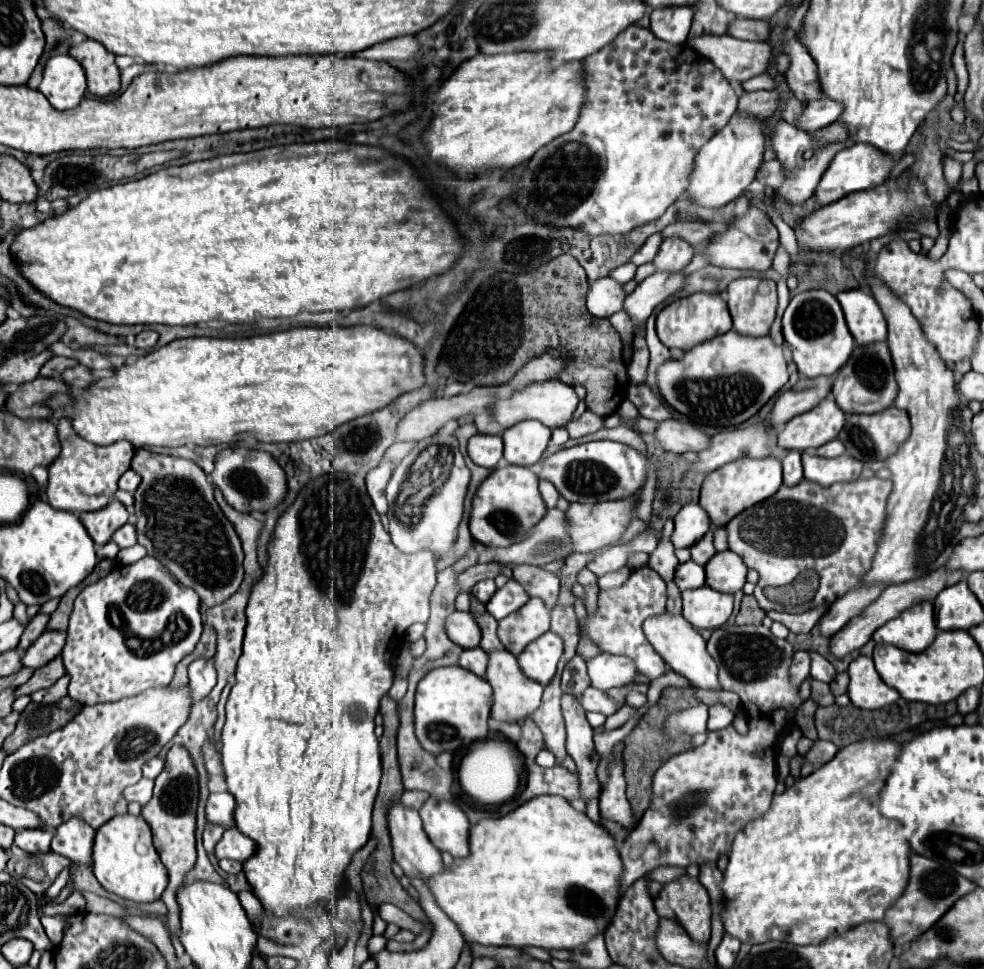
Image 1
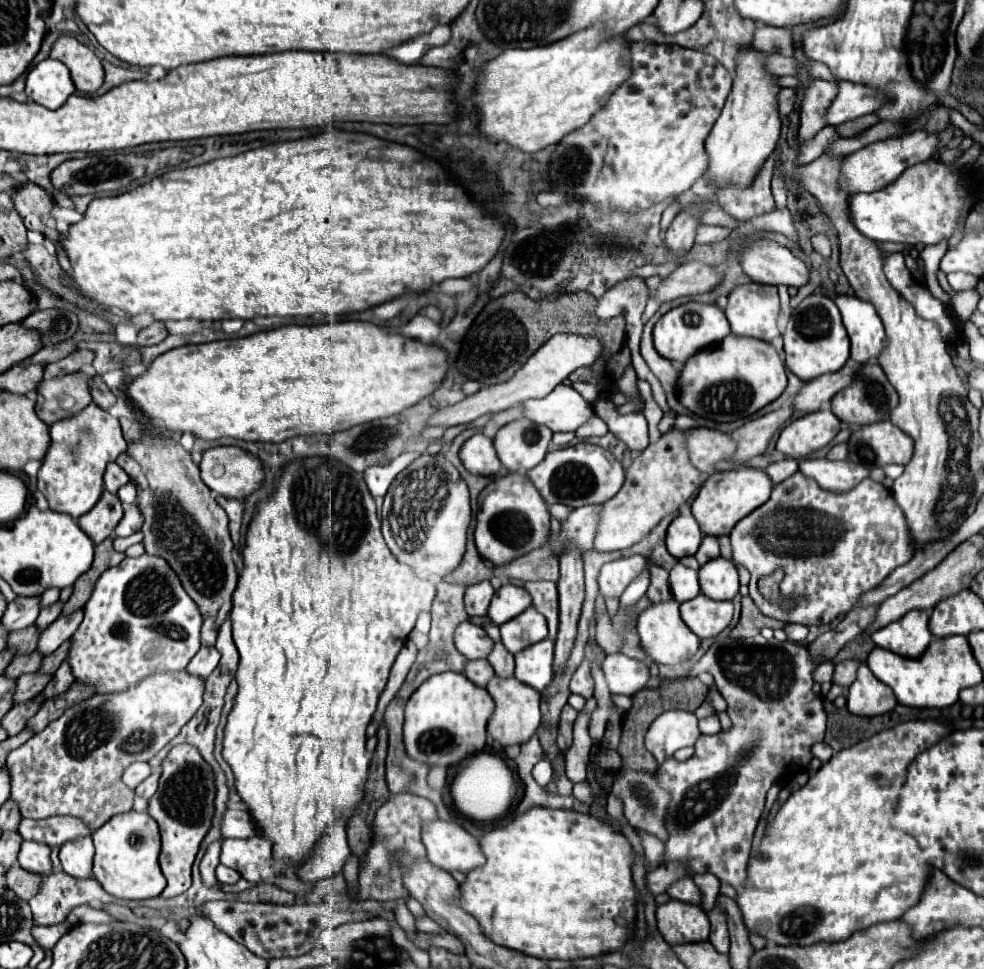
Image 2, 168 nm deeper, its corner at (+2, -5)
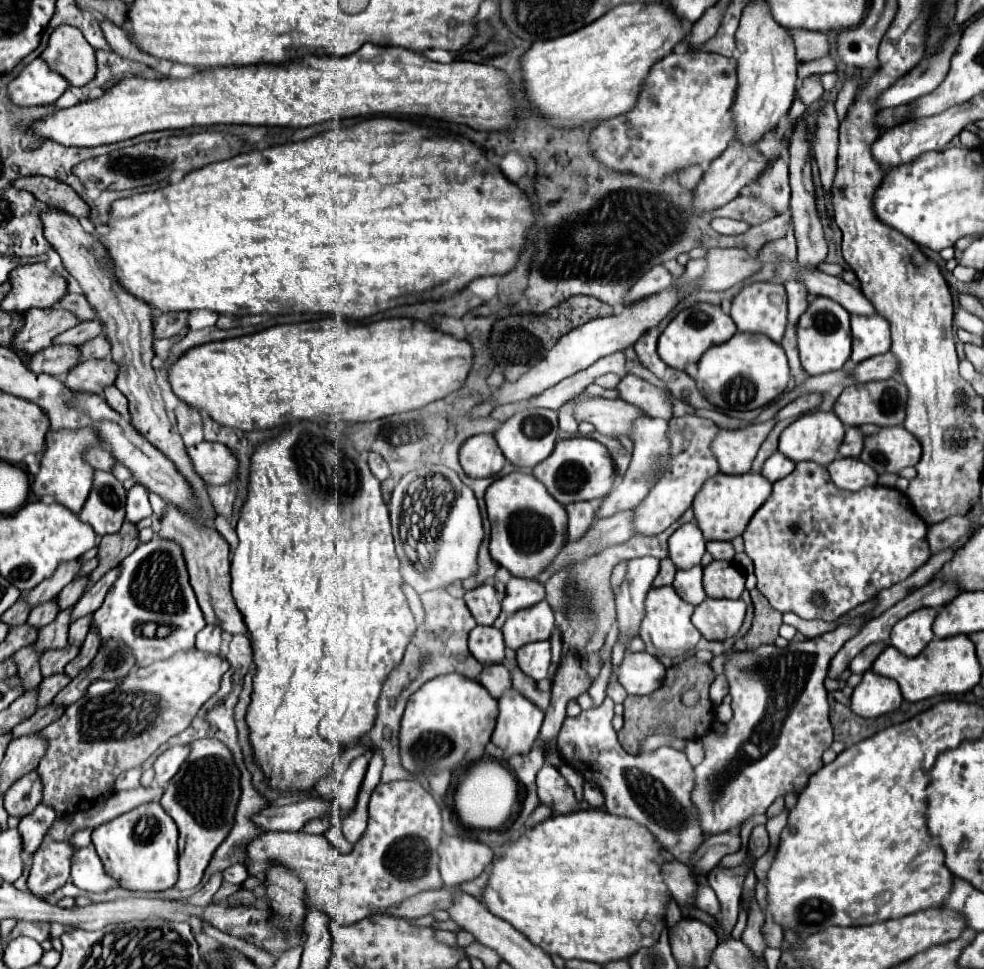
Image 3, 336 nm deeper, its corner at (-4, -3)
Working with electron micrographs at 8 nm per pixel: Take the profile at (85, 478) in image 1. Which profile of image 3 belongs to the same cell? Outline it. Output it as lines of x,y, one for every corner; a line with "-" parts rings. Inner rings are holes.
82,427
82,429
74,429
74,431
48,431
46,451
42,455
40,473
34,477
32,491
38,497
52,495
56,503
68,507
74,513
80,513
80,509
84,507
84,503
92,491
92,481
94,481
94,467
84,459
86,451
92,445
104,447
98,431
94,427

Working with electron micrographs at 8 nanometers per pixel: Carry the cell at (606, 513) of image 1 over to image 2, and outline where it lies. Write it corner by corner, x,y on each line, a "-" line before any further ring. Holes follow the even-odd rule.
672,427
632,461
632,465
626,469
622,489
604,503
594,549
616,551
628,549
642,541
666,515
678,511
678,507
686,503
700,485
702,473
690,463
686,453
686,431

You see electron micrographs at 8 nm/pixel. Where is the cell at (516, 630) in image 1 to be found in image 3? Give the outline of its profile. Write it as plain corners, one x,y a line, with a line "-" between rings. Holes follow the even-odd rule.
540,601
516,615
510,615
502,627
506,647
520,649
534,641
544,641
550,637
554,627
554,613
546,601

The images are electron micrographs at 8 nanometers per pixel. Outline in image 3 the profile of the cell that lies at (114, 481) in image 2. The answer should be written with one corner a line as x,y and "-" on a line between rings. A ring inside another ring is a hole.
94,447
94,449
90,449
86,457
88,457
88,461
94,465
94,469
108,471
108,473
112,473
114,465
118,463
118,461
112,457
112,453
108,453
108,451
100,449
100,447

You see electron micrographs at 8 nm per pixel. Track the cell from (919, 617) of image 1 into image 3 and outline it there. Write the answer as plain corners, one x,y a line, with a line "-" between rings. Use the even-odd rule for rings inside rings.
922,607
906,615
892,627
890,643
908,657
918,655
934,639
932,633
934,619
936,619
936,609
932,607

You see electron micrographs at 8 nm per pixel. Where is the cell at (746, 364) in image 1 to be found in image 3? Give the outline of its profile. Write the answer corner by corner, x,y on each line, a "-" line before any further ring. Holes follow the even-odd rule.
736,333
730,341
710,347
698,361
698,391
722,411
748,411
764,407
784,393
788,381
790,369
784,349
764,335

